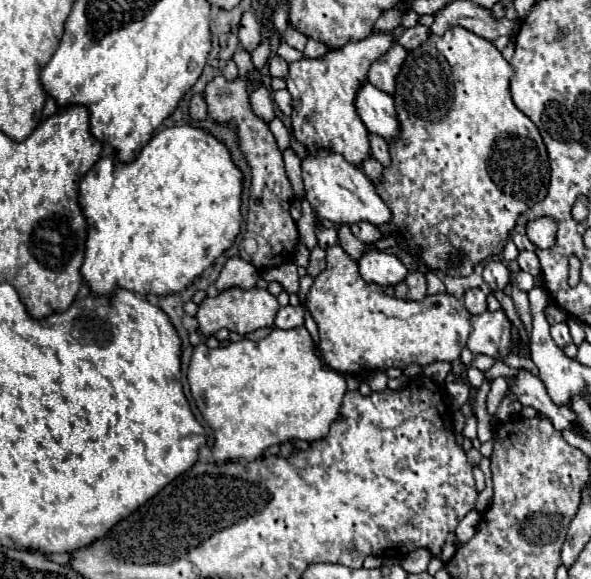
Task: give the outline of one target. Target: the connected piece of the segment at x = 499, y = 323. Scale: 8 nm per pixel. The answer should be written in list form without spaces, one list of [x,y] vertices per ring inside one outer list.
[[[503,310],[483,312],[473,316],[473,330],[467,348],[475,354],[487,354],[495,360],[505,360],[513,350],[513,324]]]

